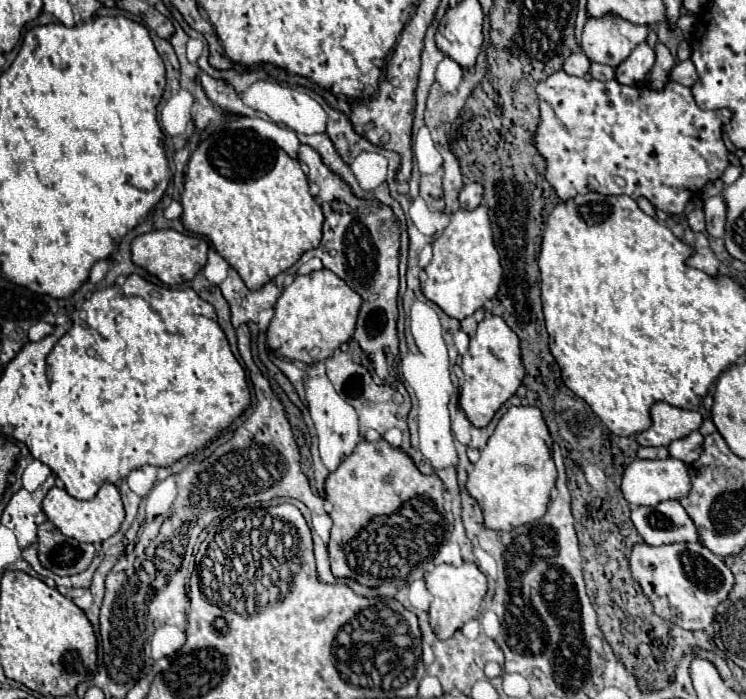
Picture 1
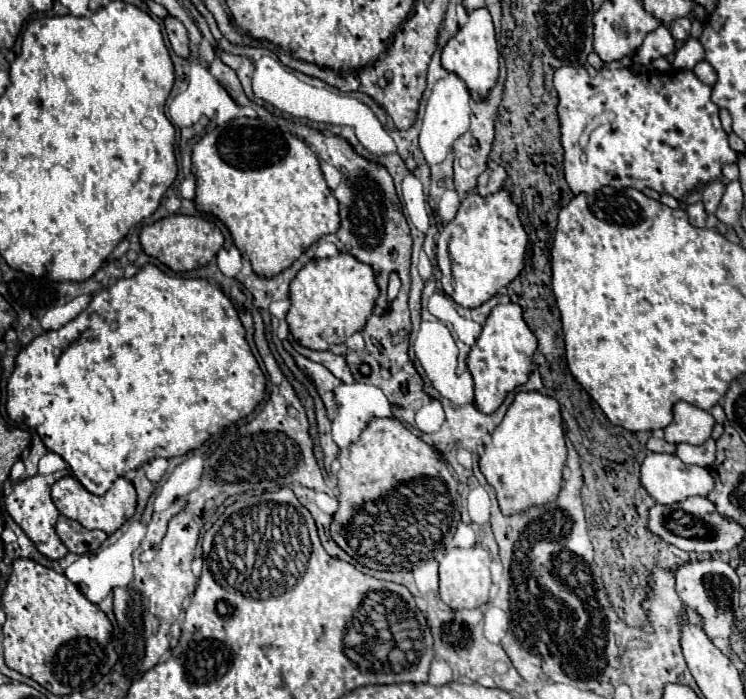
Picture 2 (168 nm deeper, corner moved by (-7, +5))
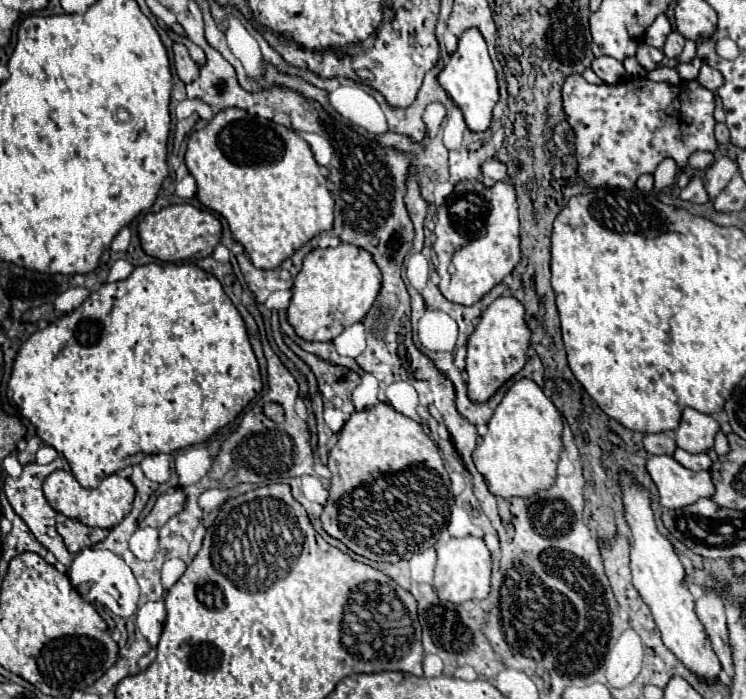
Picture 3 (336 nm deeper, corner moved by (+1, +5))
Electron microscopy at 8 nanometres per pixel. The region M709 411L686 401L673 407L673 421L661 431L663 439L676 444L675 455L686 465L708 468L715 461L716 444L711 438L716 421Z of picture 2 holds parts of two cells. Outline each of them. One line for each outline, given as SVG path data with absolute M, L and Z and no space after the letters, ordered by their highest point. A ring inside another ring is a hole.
M679 401L673 407L673 421L661 431L668 443L702 445L711 439L716 421L709 411L700 409L686 401Z
M713 438L707 439L702 445L689 445L682 443L677 445L675 455L686 465L699 465L708 468L715 461L716 444Z

